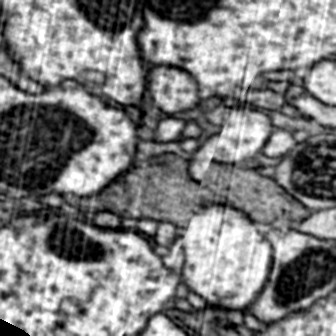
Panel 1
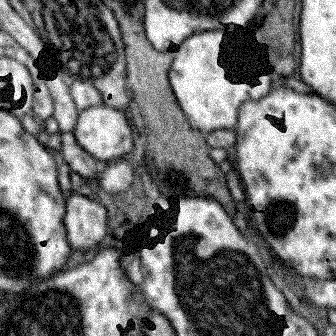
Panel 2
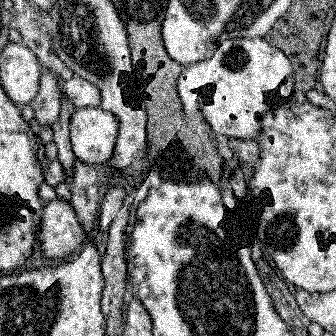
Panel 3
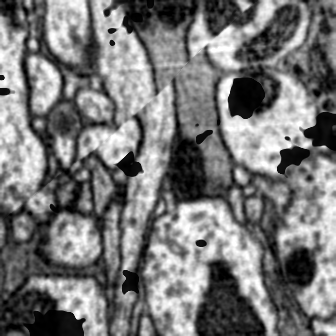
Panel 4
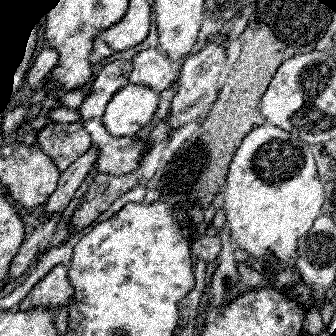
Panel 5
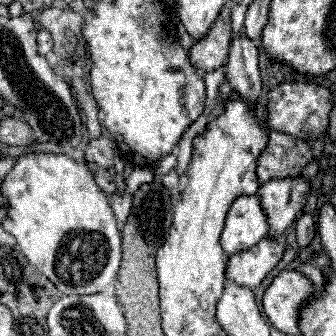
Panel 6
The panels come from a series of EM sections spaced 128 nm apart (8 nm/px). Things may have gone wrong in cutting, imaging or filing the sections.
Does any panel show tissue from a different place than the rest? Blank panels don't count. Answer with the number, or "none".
none

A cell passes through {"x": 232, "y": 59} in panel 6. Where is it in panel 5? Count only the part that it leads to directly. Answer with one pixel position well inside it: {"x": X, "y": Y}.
{"x": 69, "y": 181}

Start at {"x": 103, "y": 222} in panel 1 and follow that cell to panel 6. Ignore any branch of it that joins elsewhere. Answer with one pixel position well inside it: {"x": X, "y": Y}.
{"x": 100, "y": 151}

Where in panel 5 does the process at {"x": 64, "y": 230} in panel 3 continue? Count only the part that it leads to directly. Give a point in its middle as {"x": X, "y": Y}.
{"x": 32, "y": 179}

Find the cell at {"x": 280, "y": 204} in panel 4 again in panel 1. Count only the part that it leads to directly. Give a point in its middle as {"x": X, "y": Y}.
{"x": 166, "y": 233}

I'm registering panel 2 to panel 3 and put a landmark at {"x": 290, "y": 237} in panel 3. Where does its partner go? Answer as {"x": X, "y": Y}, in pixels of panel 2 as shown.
{"x": 294, "y": 229}

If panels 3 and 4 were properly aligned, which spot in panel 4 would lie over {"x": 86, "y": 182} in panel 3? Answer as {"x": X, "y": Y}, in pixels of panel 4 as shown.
{"x": 116, "y": 183}

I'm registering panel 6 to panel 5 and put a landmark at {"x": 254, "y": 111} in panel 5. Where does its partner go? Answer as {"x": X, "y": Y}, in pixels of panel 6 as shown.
{"x": 128, "y": 291}

